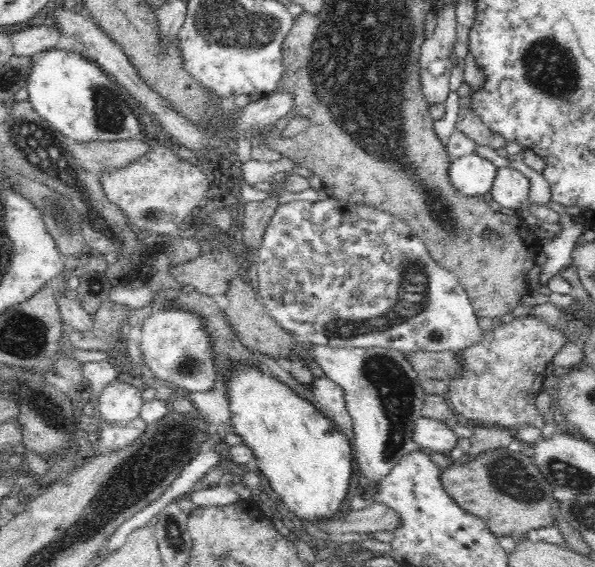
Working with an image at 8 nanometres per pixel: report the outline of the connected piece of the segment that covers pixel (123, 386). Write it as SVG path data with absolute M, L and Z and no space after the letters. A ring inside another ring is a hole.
M119 380L110 384L95 401L98 416L116 426L128 426L134 418L140 417L144 404L136 386Z

